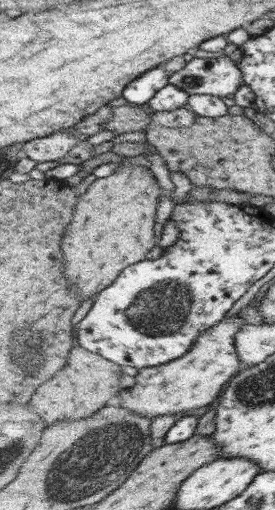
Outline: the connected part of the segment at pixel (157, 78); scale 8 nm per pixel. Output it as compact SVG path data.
M160 66L139 79L130 82L124 89L123 98L133 105L148 104L161 89L170 85L170 78L166 69Z

